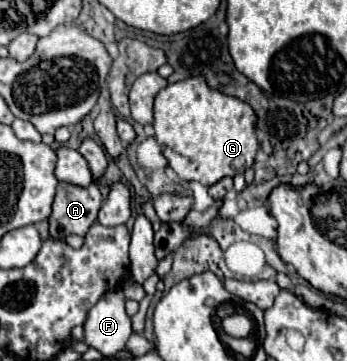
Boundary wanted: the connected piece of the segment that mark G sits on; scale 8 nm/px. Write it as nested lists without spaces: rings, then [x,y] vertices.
[[[203,75],[161,89],[155,97],[153,111],[155,139],[163,145],[169,167],[183,181],[199,181],[209,187],[223,177],[233,177],[253,167],[261,147],[255,131],[257,113],[249,103],[207,87]]]

